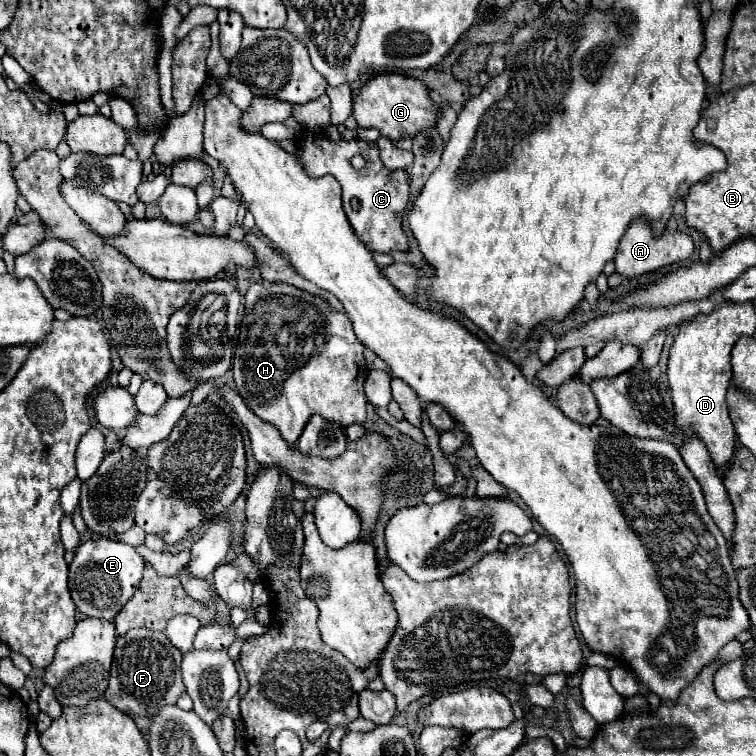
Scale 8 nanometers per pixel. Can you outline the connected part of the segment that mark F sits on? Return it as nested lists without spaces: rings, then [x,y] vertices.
[[[146,628],[130,630],[116,640],[110,682],[104,698],[112,706],[128,714],[142,732],[148,732],[154,716],[158,714],[158,708],[162,708],[162,704],[176,704],[178,698],[186,692],[180,674],[180,662],[182,654],[178,652],[178,648],[174,648],[174,644],[170,644],[164,632]]]

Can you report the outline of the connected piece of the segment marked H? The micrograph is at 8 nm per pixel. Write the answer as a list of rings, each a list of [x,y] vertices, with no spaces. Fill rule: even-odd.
[[[270,280],[252,282],[246,292],[244,306],[244,322],[240,326],[232,372],[238,394],[256,416],[274,424],[288,444],[296,444],[312,414],[322,414],[324,418],[342,426],[356,422],[362,424],[366,420],[368,400],[364,394],[364,382],[370,370],[366,368],[364,346],[354,336],[350,320],[344,312],[334,310],[328,300],[320,296]]]

